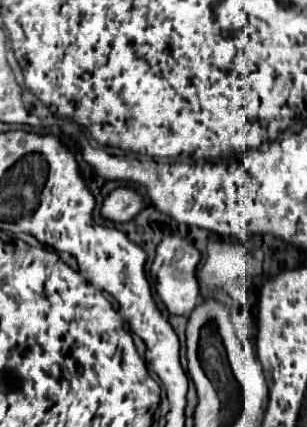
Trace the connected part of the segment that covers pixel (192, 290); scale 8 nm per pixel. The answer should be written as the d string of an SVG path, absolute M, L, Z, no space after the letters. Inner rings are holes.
M177 234L163 238L161 244L157 246L157 254L149 272L151 272L151 282L155 284L157 296L161 298L169 314L189 316L193 308L199 304L199 282L195 276L195 266L199 264L199 258L201 258L199 250Z

